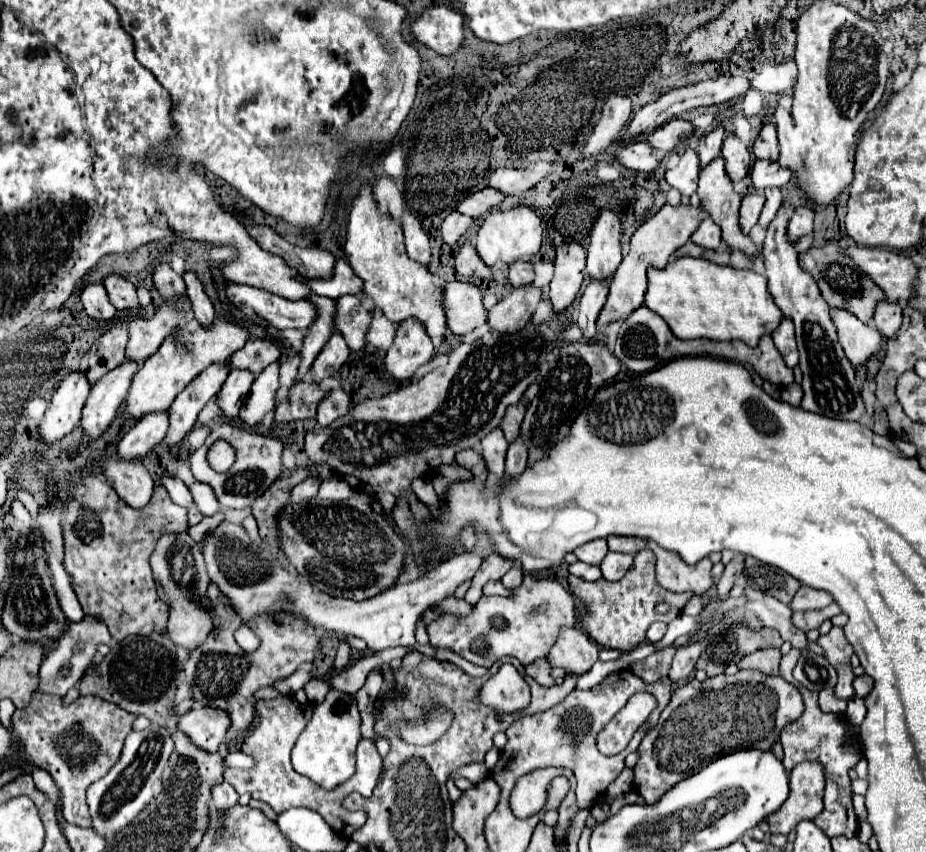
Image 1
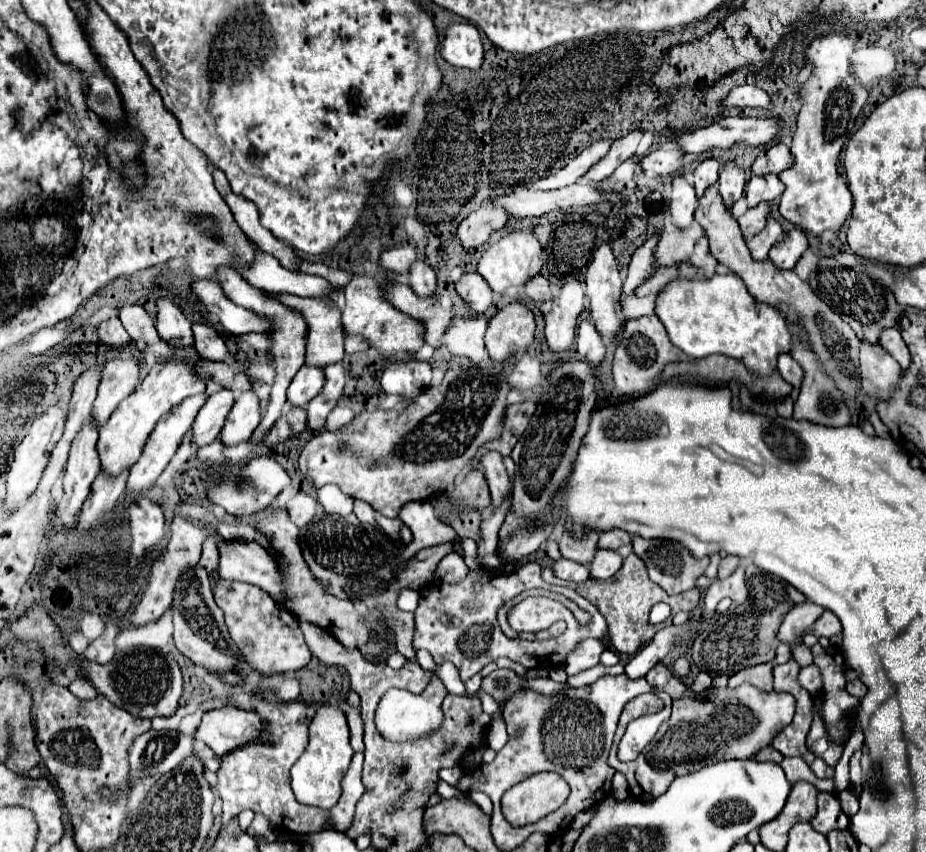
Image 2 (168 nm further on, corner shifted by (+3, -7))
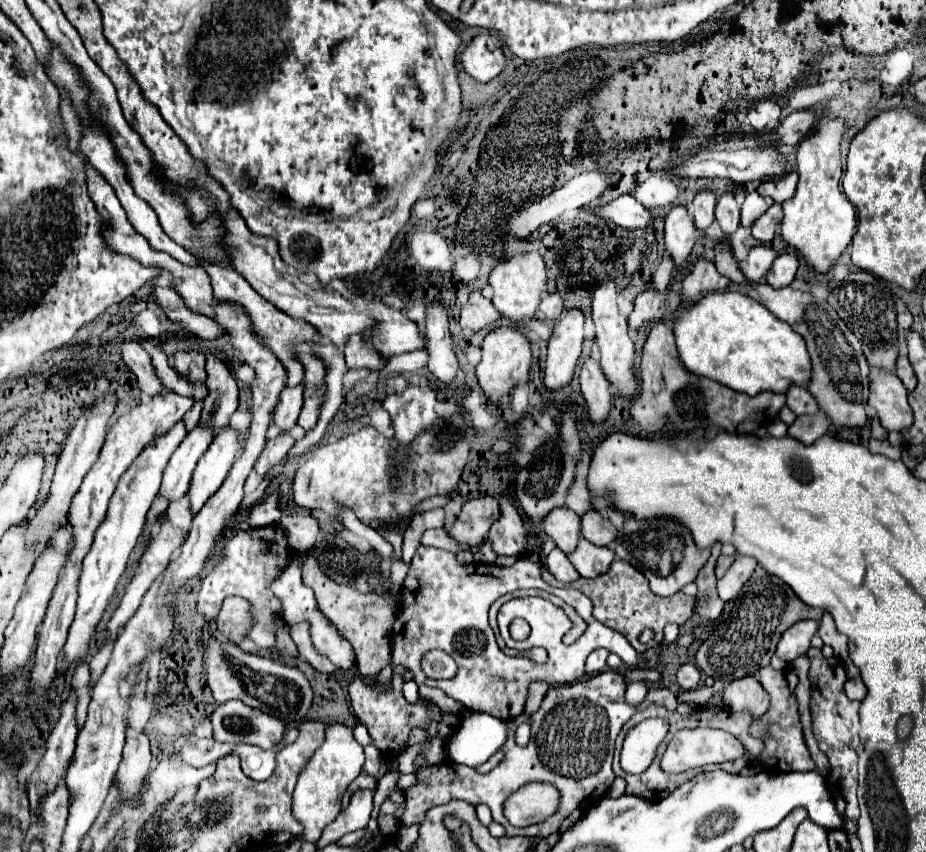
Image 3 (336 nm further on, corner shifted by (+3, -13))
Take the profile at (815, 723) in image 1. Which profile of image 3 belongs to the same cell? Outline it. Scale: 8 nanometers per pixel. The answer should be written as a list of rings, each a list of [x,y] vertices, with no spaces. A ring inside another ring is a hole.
[[[772,666],[760,668],[758,682],[770,696],[770,708],[764,716],[756,718],[750,724],[750,736],[760,736],[764,742],[764,750],[758,756],[758,760],[764,764],[764,770],[772,772],[798,772],[800,768],[816,768],[814,760],[810,758],[810,752],[802,738],[802,724],[798,720],[798,702],[794,696],[794,680],[784,670],[774,670]]]

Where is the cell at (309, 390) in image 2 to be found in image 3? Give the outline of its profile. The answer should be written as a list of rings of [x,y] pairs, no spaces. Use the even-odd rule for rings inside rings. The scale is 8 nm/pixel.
[[[298,384],[298,388],[284,388],[274,408],[272,422],[284,432],[288,432],[296,424],[300,408],[302,408],[302,384]]]

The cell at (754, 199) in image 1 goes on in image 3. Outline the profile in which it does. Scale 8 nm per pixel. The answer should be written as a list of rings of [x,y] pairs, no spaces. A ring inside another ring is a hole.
[[[772,204],[772,208],[766,210],[766,214],[760,216],[758,222],[754,222],[752,236],[762,244],[770,244],[776,236],[776,230],[778,230],[780,222],[782,222],[782,206]]]

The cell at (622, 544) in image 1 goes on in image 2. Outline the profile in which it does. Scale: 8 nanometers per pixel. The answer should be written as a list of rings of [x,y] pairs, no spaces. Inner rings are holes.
[[[610,530],[602,534],[598,540],[598,548],[602,550],[618,550],[620,546],[628,546],[628,544],[632,544],[632,536],[626,534],[624,530]]]

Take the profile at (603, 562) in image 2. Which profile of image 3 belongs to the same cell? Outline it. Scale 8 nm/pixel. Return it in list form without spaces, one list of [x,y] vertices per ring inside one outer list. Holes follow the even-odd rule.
[[[580,538],[578,548],[568,554],[568,560],[574,564],[580,576],[584,578],[594,578],[606,572],[606,568],[614,562],[614,552],[604,546],[594,546]]]

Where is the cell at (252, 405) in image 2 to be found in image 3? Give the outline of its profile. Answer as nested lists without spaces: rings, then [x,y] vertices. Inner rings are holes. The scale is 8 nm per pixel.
[[[230,426],[220,428],[210,448],[198,460],[198,466],[192,474],[188,488],[190,512],[198,512],[206,504],[206,500],[222,486],[238,452],[240,452],[240,442],[236,432]]]

